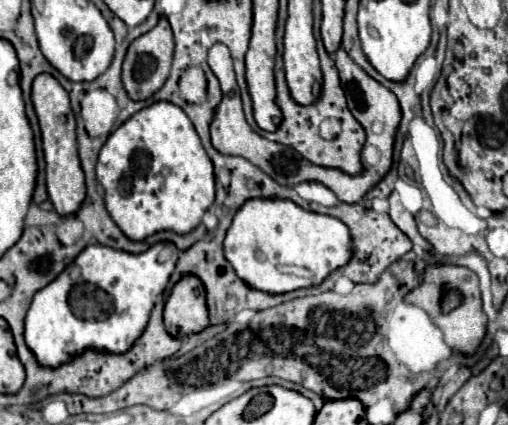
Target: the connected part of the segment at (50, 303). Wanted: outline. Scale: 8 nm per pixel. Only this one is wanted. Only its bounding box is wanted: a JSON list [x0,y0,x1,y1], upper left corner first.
[24,243,178,367]

